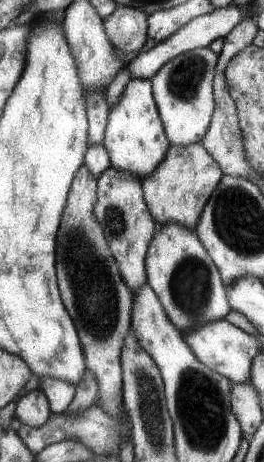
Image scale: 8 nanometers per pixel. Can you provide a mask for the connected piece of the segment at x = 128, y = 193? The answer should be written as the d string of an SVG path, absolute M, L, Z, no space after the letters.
M110 166L99 179L99 197L97 205L98 219L102 220L114 257L121 265L123 279L132 293L147 283L145 259L153 237L158 232L158 222L149 212L144 196L144 183L136 175Z

